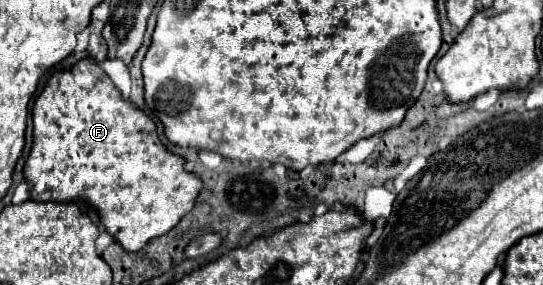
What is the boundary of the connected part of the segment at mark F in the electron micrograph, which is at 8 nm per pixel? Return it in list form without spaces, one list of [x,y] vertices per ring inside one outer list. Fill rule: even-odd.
[[[95,58],[79,60],[71,70],[55,72],[33,104],[33,146],[25,162],[25,180],[33,184],[31,200],[67,202],[77,196],[99,210],[105,230],[129,252],[167,234],[193,210],[203,180],[185,170],[185,158],[171,154],[159,140],[155,122],[133,102],[125,100]]]

